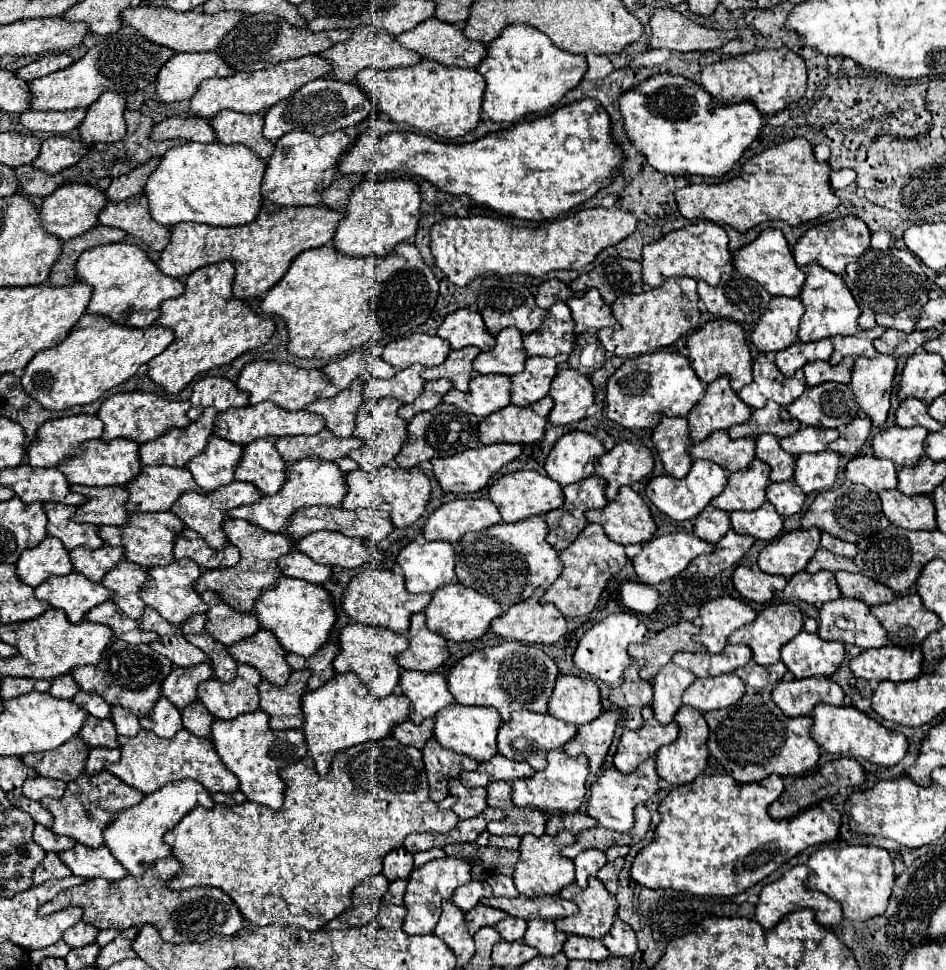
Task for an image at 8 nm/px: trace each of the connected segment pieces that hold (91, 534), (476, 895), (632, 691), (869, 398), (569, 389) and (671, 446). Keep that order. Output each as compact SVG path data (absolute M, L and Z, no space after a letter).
M44 503L46 515L48 515L48 535L58 537L68 551L76 547L88 547L98 549L104 545L104 541L98 535L98 525L92 523L76 523L72 517L76 513L74 505L62 505L62 503Z
M470 881L464 887L458 887L454 891L452 901L456 903L456 907L460 907L464 913L472 911L482 899L492 897L492 887L486 881Z
M634 661L624 673L624 683L610 691L610 701L624 711L626 727L640 729L644 725L642 707L648 707L654 697L654 689L650 681L644 681L640 675L640 663Z
M876 355L874 359L858 357L852 371L850 387L860 409L874 425L884 425L890 411L892 383L896 375L896 359L890 355Z
M562 369L552 379L550 397L554 399L554 409L548 415L552 425L578 423L586 417L586 409L594 405L594 387L580 371Z
M662 417L652 431L652 443L662 457L666 473L674 477L686 477L692 467L688 449L692 439L688 435L688 421L684 417Z

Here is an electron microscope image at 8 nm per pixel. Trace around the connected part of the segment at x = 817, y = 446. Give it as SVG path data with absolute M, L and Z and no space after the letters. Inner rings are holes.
M800 427L796 435L780 439L780 447L796 457L800 453L820 453L826 449L826 443L820 439L816 427Z

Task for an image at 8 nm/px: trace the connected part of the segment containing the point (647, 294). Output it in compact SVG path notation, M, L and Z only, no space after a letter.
M676 277L664 281L656 289L642 291L640 295L622 295L612 303L612 313L620 323L620 331L598 331L598 339L606 351L618 357L636 357L642 353L654 353L662 347L672 345L682 335L698 327L700 307L698 307L696 279Z

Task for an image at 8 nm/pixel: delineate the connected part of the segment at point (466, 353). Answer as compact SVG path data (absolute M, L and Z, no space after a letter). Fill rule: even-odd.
M464 347L458 351L450 351L450 355L446 357L446 361L442 365L430 367L424 371L424 381L448 377L448 379L452 379L452 383L458 391L468 391L470 379L474 375L472 363L478 353L480 353L478 347Z

